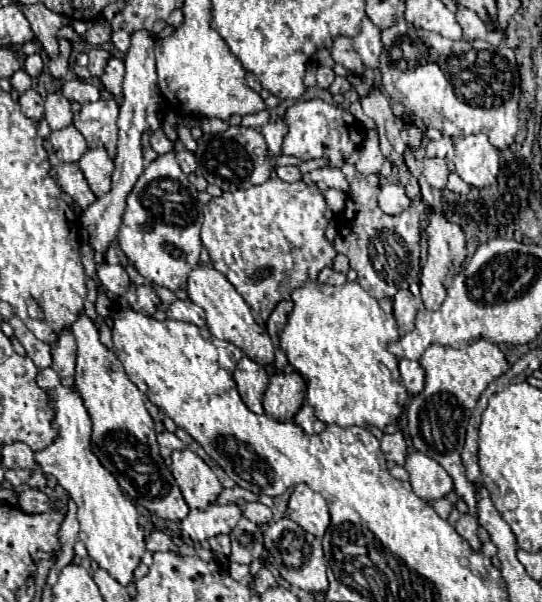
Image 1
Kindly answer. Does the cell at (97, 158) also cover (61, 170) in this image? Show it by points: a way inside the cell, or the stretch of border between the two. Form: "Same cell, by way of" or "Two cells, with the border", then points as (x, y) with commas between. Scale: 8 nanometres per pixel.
Two cells, with the border (77, 162), (80, 171), (84, 174), (84, 179), (86, 179), (86, 183), (88, 184), (89, 190), (92, 191), (92, 193), (97, 198)

